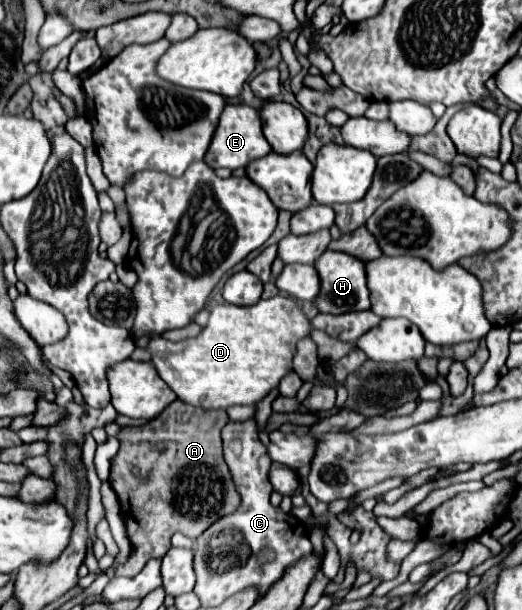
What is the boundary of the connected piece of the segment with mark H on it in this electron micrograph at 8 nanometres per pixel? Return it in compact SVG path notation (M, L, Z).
M326 250L322 258L318 258L318 264L314 268L320 274L322 290L320 296L314 300L320 312L328 314L344 314L344 312L354 312L354 310L368 310L370 308L370 292L366 286L366 264L358 258L350 258L350 254L342 252L332 252Z

